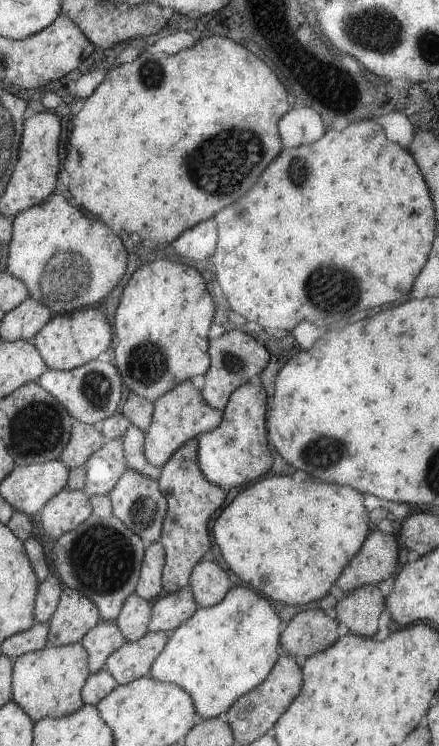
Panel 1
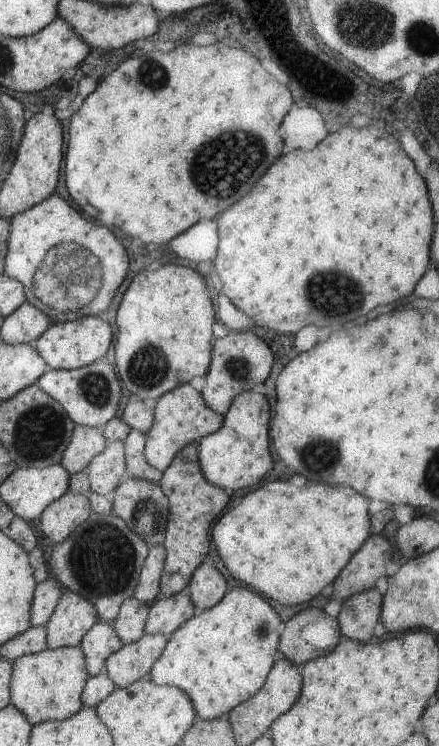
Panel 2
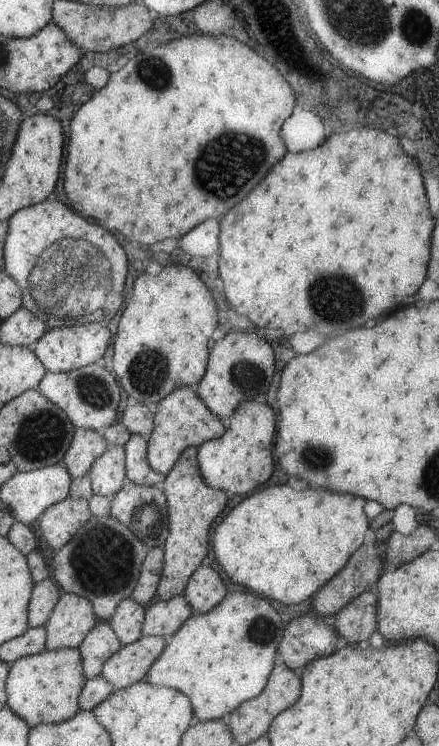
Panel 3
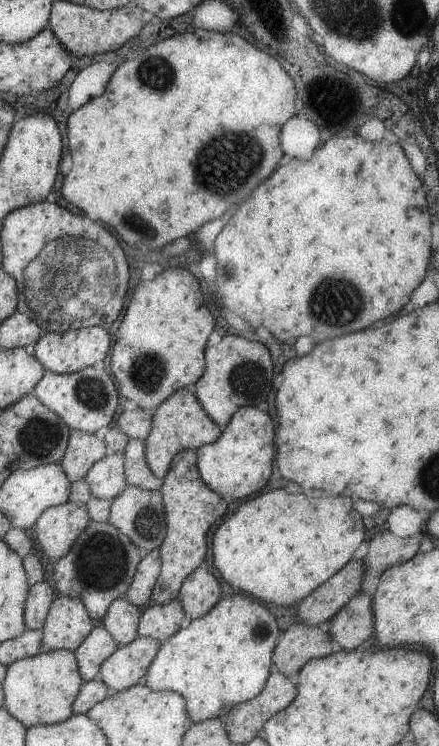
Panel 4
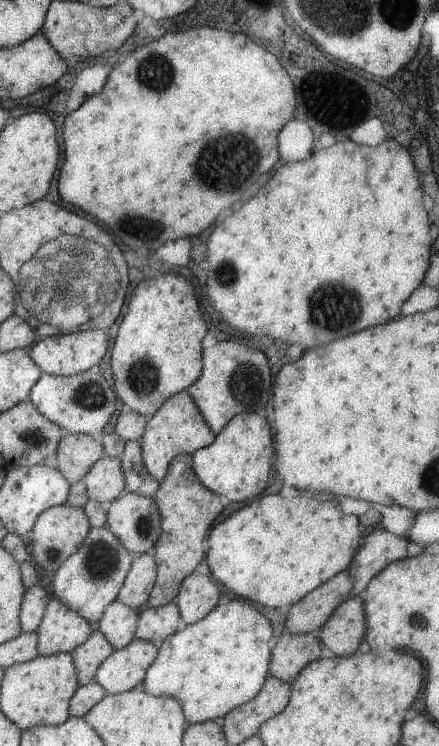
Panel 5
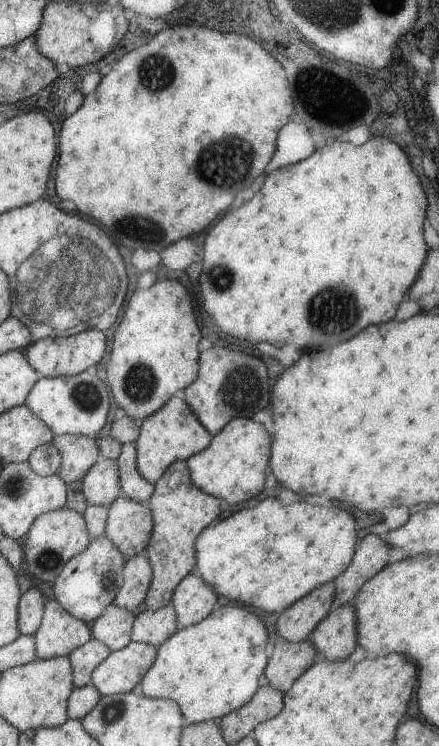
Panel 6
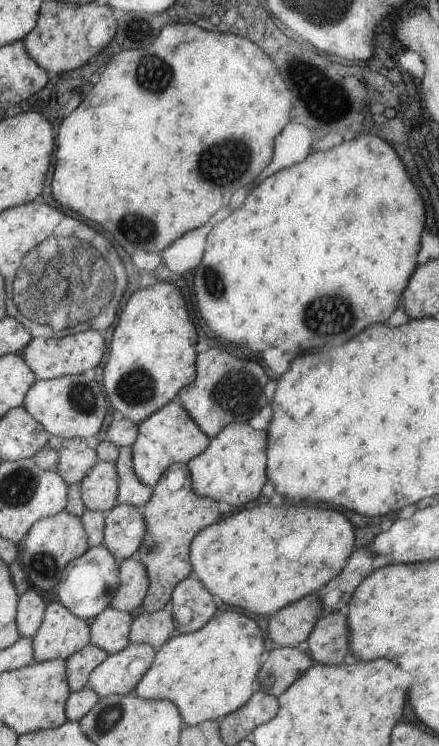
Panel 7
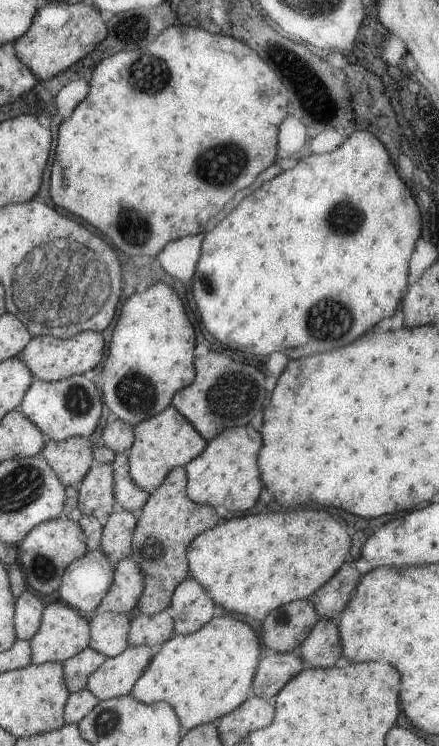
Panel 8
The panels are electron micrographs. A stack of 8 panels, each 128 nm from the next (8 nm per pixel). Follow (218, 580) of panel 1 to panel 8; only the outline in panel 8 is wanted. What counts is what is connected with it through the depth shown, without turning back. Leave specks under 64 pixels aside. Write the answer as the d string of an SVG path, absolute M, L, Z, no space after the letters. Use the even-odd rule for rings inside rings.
M191 576L172 592L168 613L172 615L174 632L186 635L199 630L212 619L214 602Z

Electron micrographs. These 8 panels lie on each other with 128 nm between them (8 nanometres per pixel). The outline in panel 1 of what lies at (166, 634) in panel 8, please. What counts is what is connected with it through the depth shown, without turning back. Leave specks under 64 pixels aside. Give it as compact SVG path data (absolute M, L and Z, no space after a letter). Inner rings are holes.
M184 586L177 592L166 593L152 604L147 630L170 633L191 618L196 608L190 586Z

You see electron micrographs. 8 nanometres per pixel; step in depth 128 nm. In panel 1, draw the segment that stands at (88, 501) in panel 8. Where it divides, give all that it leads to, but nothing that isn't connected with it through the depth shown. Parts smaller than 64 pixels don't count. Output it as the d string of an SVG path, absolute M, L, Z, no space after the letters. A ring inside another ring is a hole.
M108 439L84 462L87 496L107 495L128 468L122 449L122 439Z

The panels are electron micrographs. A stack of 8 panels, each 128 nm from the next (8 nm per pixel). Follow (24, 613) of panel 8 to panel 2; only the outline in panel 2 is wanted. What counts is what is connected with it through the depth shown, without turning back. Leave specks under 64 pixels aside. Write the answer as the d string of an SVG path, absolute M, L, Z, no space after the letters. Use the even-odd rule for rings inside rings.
M46 578L43 582L36 583L30 602L31 627L46 624L61 596L62 589L62 586L53 578Z

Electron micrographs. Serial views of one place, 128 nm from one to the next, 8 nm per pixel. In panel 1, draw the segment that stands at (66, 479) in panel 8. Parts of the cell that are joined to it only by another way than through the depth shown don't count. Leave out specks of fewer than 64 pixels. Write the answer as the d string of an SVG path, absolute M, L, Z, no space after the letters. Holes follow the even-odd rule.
M75 421L70 428L69 442L61 451L59 460L68 470L80 467L105 441L97 426Z

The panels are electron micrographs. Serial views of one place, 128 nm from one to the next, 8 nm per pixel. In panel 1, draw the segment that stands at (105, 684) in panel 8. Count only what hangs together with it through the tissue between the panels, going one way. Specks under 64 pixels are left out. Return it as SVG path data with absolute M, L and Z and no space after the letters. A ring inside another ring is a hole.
M147 631L136 641L125 641L106 658L104 669L109 671L118 685L148 676L152 662L164 649L168 637L169 633L165 631Z

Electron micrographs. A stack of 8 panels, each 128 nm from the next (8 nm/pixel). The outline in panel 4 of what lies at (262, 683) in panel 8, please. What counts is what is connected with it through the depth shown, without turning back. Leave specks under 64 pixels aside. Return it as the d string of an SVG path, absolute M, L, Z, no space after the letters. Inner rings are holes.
M298 621L281 632L273 648L272 664L278 672L293 679L305 662L331 654L331 640L328 632Z

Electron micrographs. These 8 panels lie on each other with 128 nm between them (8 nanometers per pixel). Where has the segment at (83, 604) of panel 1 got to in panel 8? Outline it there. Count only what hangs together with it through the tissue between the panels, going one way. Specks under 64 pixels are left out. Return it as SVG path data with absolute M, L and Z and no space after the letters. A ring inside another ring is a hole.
M63 601L53 602L42 610L37 632L30 638L30 664L40 665L44 662L60 662L80 653L88 646L90 630L88 617L78 610L66 605Z

